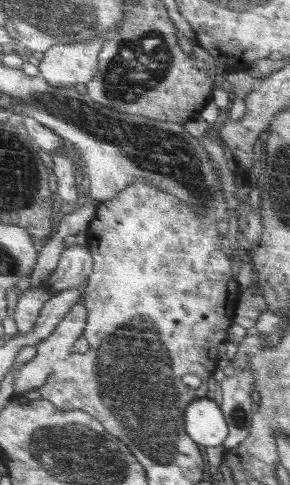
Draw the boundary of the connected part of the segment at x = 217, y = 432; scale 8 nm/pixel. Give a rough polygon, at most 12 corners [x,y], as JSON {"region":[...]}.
{"region":[[213,400],[190,402],[186,433],[219,446],[229,423]]}

